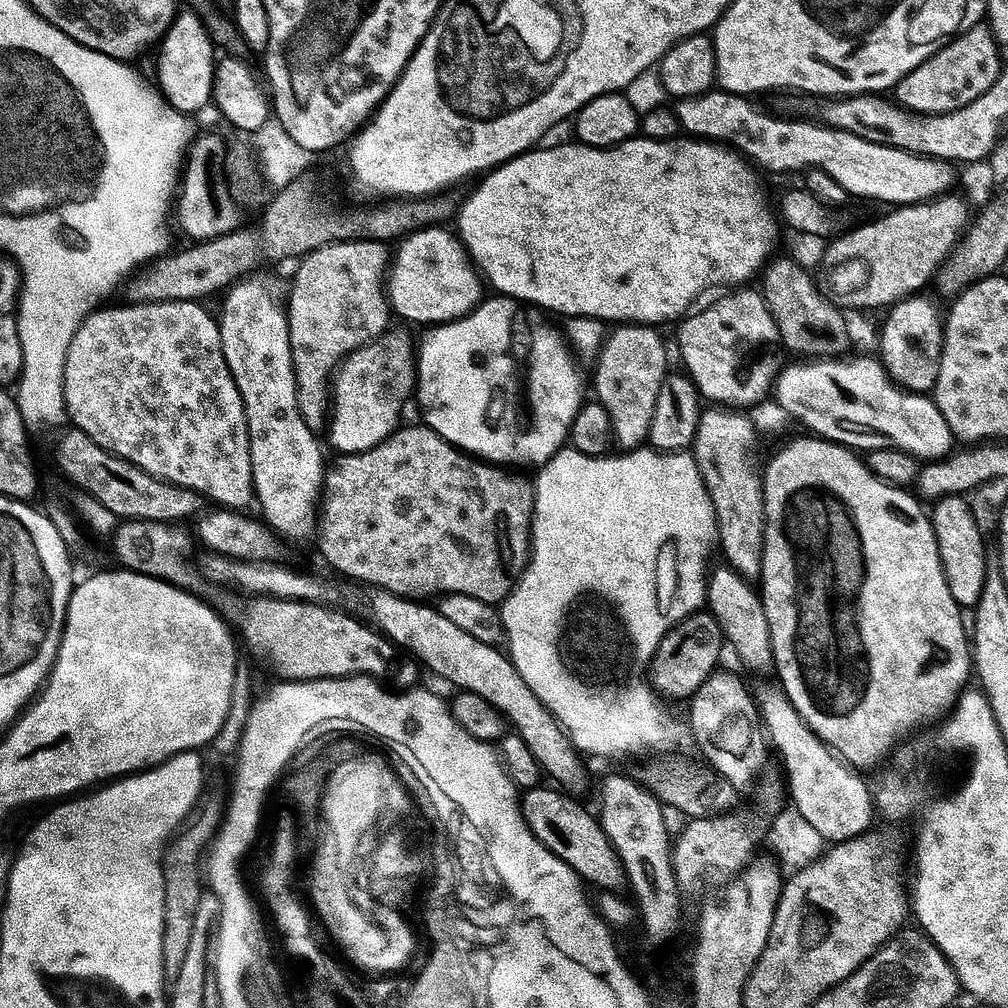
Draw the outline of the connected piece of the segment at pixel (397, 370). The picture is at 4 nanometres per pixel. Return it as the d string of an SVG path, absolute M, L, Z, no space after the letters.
M393 327L381 336L379 341L354 351L333 372L324 372L327 379L332 377L332 413L330 426L330 444L339 455L362 454L386 441L400 428L402 416L402 391L406 388L404 370L404 332Z

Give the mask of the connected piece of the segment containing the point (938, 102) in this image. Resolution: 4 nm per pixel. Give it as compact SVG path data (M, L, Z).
M977 26L945 43L935 56L900 81L894 89L895 103L923 116L946 115L962 110L982 98L998 82L1002 67L999 51L1001 49L991 31L987 27Z

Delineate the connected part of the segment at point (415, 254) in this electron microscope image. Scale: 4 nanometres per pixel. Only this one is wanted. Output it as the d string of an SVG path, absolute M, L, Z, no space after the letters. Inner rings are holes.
M442 228L410 235L392 256L386 278L391 311L412 324L430 328L468 316L483 301L484 282L459 237Z

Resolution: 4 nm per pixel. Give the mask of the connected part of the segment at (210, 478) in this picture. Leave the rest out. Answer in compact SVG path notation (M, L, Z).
M178 301L180 308L164 308L160 316L168 316L168 320L160 320L160 328L144 328L144 320L140 316L116 316L112 310L93 311L84 321L88 328L81 326L84 332L78 330L73 342L76 348L70 346L68 361L65 366L64 392L68 414L73 427L84 431L93 442L100 444L102 450L110 455L120 456L128 463L140 467L143 472L158 474L159 479L168 483L176 484L178 487L188 488L205 501L213 500L213 505L224 510L244 510L248 503L253 503L254 489L251 466L251 438L248 436L247 416L244 409L242 394L234 378L228 380L228 369L226 358L223 356L222 338L216 340L216 332L220 329L219 324L212 328L212 323L217 320L213 313L204 309L204 304L196 302L193 308L188 308L192 301Z

